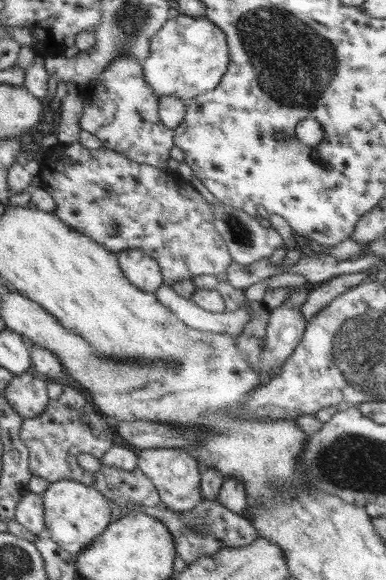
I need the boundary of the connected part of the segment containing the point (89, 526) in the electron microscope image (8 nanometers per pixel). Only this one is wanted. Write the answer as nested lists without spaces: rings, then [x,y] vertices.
[[[74,480],[51,482],[44,497],[46,528],[49,536],[71,554],[84,551],[113,522],[110,500],[99,489]]]

